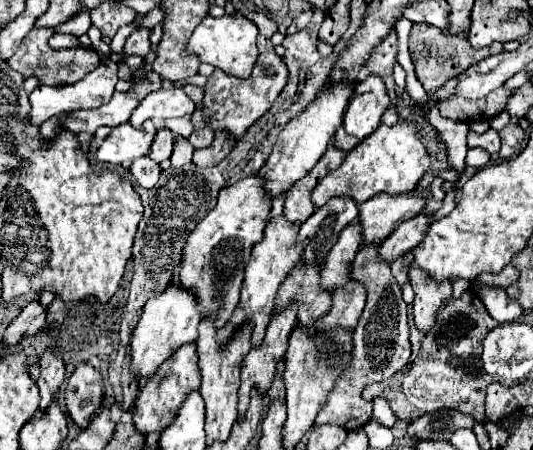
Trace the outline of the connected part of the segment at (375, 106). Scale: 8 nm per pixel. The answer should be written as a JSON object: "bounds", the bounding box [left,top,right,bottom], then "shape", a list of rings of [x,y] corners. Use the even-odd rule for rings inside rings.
{"bounds":[333,74,389,150],"shape":[[[371,74],[357,84],[357,90],[353,92],[353,98],[345,110],[343,130],[335,134],[333,144],[337,144],[341,150],[353,150],[365,136],[373,134],[387,108],[389,94],[385,82],[377,74]]]}

